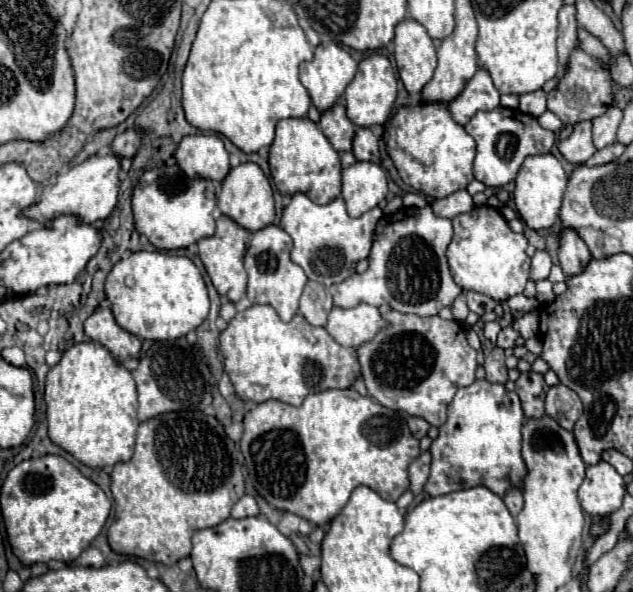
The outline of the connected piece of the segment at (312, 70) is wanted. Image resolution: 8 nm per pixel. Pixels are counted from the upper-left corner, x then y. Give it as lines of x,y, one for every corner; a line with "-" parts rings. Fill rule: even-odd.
329,42
319,44
315,48
315,58
301,64
299,80
307,88
313,106
319,112
325,112
341,100
355,72
357,62
349,52
343,46

